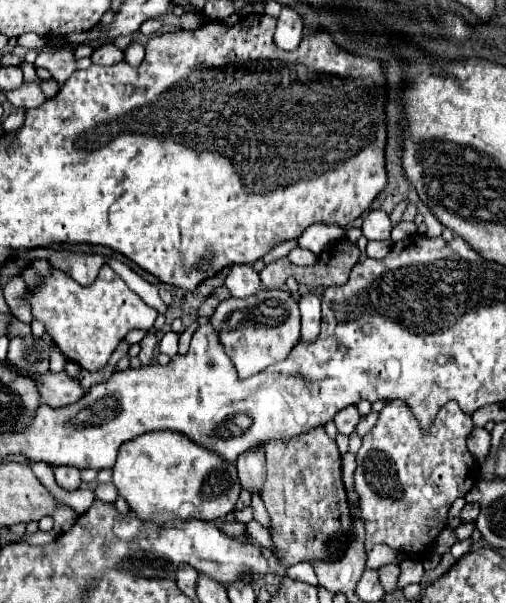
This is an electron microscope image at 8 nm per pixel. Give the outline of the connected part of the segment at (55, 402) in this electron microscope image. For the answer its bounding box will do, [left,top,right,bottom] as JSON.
[33,371,85,409]

